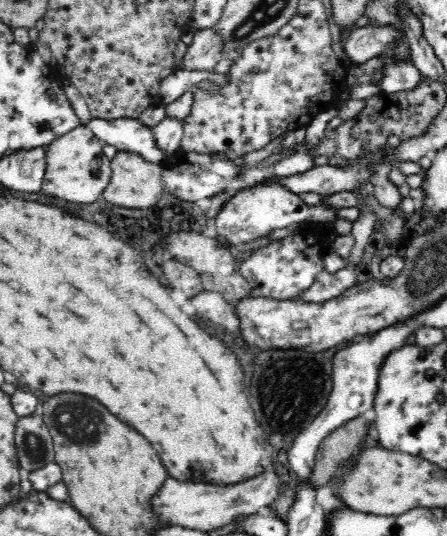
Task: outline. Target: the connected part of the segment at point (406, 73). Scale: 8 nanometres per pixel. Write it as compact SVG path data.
M391 63L384 70L384 77L378 86L385 93L398 93L399 91L414 91L421 83L423 77L414 63Z

